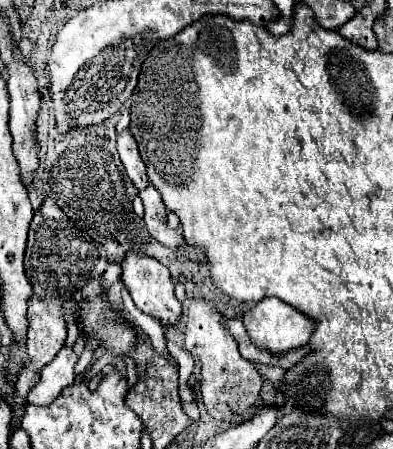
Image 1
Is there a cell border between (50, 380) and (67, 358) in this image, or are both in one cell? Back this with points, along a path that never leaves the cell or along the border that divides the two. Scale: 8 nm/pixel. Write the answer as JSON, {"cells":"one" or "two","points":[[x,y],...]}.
{"cells":"one","points":[[55,368]]}

